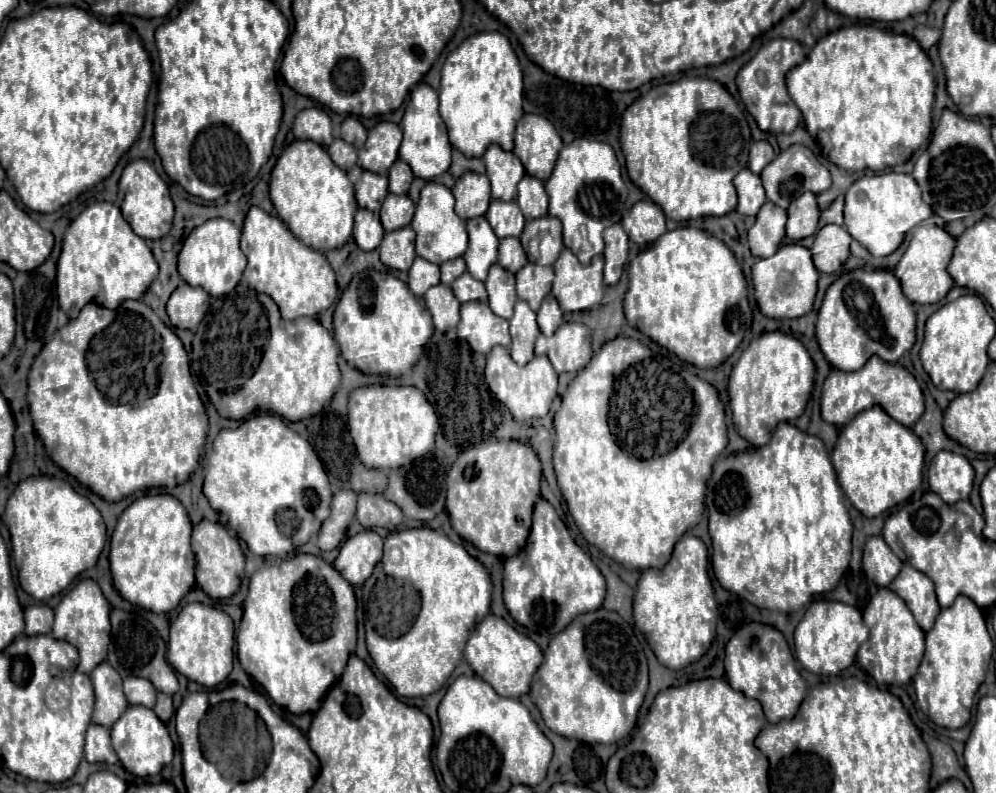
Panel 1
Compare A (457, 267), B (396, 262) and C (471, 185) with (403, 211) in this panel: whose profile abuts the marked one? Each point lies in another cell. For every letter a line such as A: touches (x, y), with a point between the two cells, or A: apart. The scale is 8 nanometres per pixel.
A: apart
B: touches (397, 228)
C: apart

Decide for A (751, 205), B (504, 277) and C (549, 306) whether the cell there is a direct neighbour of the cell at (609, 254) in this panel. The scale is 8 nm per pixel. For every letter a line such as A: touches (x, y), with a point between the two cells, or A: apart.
A: apart
B: apart
C: apart

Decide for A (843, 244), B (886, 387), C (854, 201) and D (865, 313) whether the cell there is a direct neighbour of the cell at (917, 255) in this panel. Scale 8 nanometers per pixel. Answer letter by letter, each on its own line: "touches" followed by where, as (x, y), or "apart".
A: apart
B: apart
C: touches (918, 224)
D: touches (902, 289)

